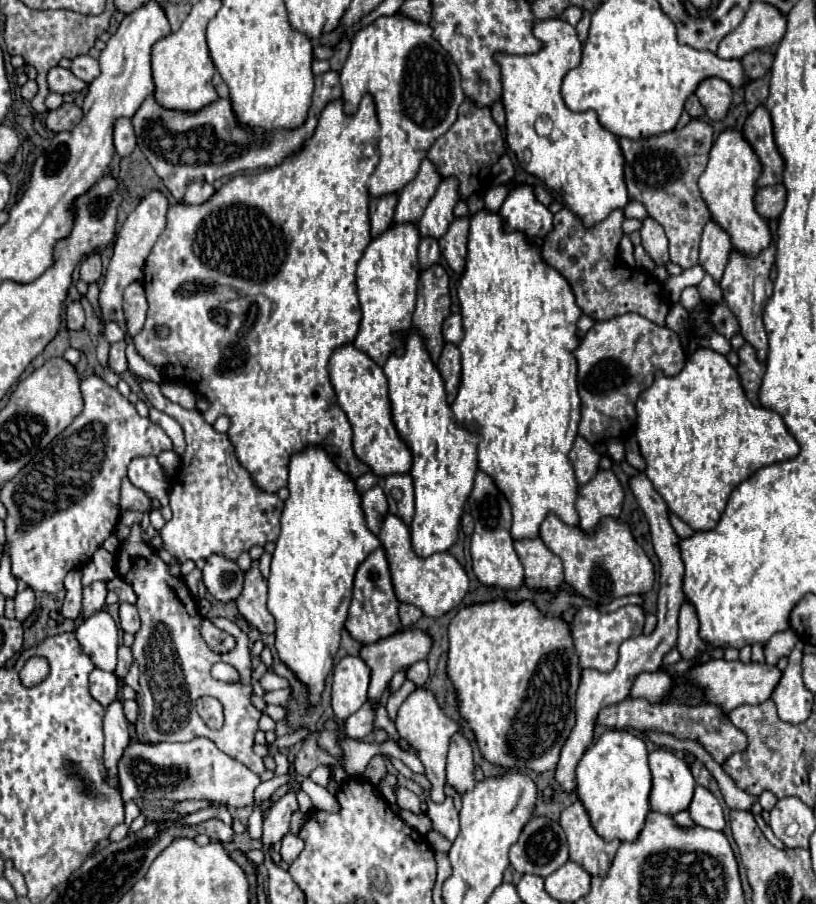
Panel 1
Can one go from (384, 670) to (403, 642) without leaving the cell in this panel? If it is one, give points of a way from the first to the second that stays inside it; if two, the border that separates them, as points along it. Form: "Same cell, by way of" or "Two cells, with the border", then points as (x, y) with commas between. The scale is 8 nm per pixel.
Same cell, by way of (389, 654)

